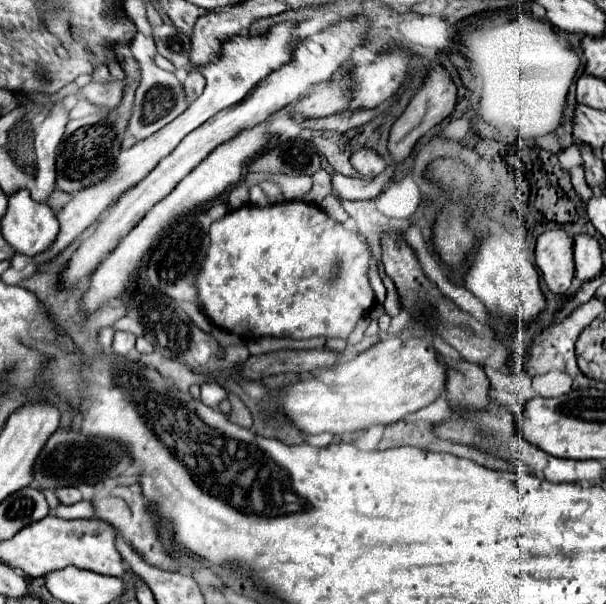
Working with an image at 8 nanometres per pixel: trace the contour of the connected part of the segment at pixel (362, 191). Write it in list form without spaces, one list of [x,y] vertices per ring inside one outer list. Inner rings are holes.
[[[385,170],[377,178],[349,178],[343,174],[333,174],[333,190],[345,200],[365,200],[375,198],[383,192],[387,182],[393,178],[393,170]]]

